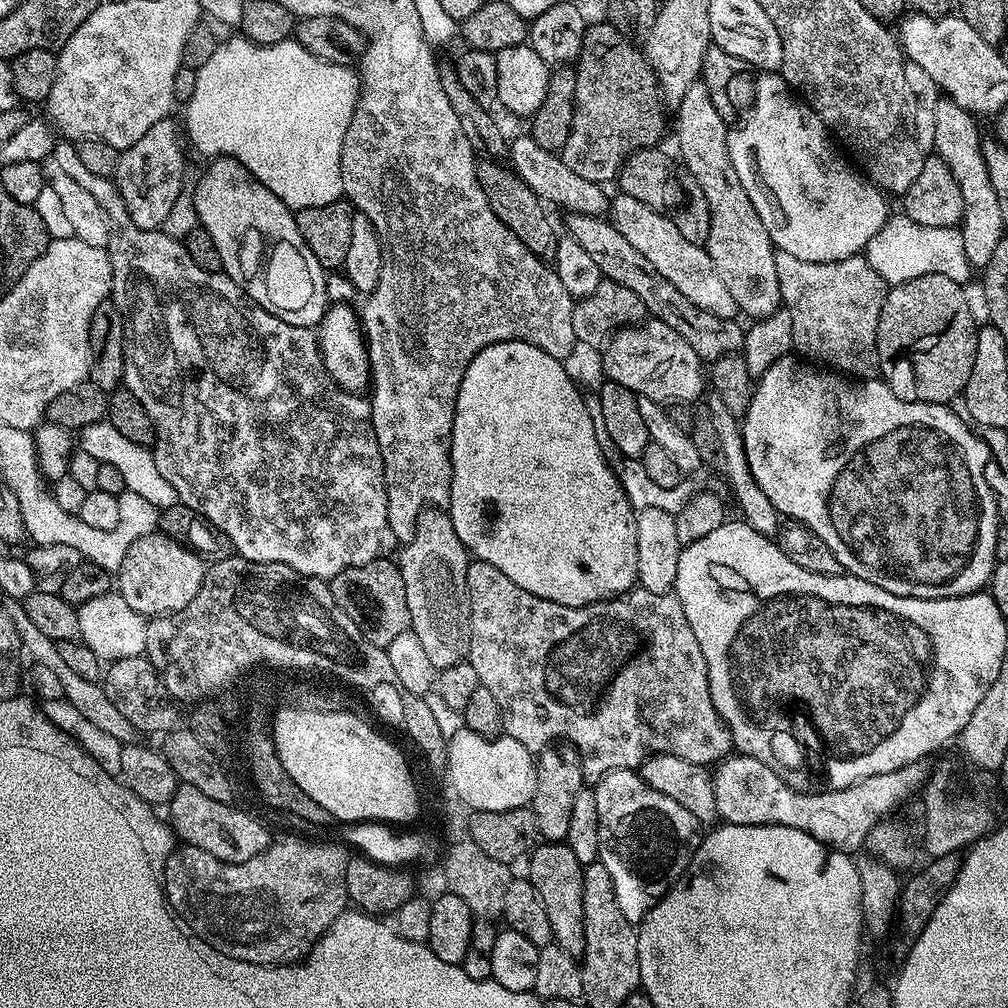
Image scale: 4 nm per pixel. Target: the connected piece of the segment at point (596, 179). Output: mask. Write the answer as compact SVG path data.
M589 23L584 30L580 59L575 61L576 89L574 90L574 122L570 138L558 155L578 174L590 182L604 186L607 180L615 181L620 175L624 159L640 148L650 148L661 143L664 136L664 112L666 105L660 94L660 83L648 57L624 33L603 28L600 24Z

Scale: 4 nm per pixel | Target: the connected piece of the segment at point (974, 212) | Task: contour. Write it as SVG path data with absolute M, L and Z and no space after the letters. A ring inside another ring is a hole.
M945 96L937 99L935 106L934 150L948 164L962 190L963 216L959 225L962 246L966 246L966 258L973 269L983 270L990 262L996 245L1006 236L997 192L990 182L988 164L984 160L984 140L980 138L980 130L975 122L977 119L973 113Z

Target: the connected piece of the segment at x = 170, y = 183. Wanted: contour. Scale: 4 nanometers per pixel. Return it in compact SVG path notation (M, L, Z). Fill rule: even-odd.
M175 119L159 120L134 142L127 150L120 153L114 183L122 194L122 202L126 202L126 214L142 230L151 232L163 229L174 201L178 199L178 190L182 190L182 178L186 161L180 149L182 128Z

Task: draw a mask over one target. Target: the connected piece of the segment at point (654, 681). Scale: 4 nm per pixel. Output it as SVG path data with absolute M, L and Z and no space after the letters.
M478 559L469 563L466 586L470 602L470 646L467 659L472 662L479 661L480 652L505 652L508 655L504 664L512 669L509 672L500 672L497 676L485 671L480 677L480 687L499 693L498 706L504 711L504 732L510 738L522 742L522 746L531 748L533 753L539 754L543 748L559 740L573 744L580 755L585 777L592 782L614 770L639 769L648 757L658 754L674 754L678 758L686 758L686 762L691 764L705 766L715 765L733 755L732 734L712 701L706 658L702 658L702 646L698 646L698 638L694 638L694 630L690 630L690 622L686 622L686 610L682 610L682 602L672 592L650 594L650 590L637 586L631 592L615 596L612 600L600 600L597 604L586 606L562 606L558 602L538 598L538 594L530 594L530 590L522 590L522 586L518 586L518 582L510 582L510 578L502 574L502 570L490 566L490 562Z

